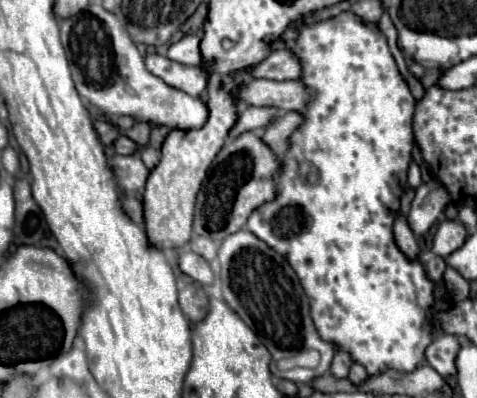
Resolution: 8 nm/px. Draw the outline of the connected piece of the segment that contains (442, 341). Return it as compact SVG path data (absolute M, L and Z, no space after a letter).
M440 334L436 340L430 342L430 346L424 350L424 360L440 374L450 376L454 374L454 356L458 352L458 336L452 334Z

